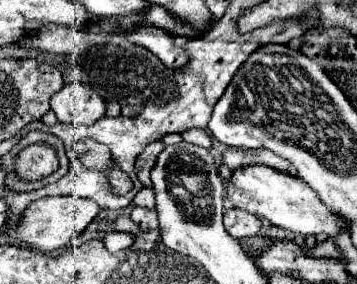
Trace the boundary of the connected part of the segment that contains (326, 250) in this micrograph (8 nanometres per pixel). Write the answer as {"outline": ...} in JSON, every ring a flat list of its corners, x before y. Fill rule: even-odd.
{"outline":[[327,239,325,243,319,243,311,255,315,255,315,257,335,257,335,259,339,259,339,251,337,251,337,247,335,247,335,243,333,243,331,239]]}

